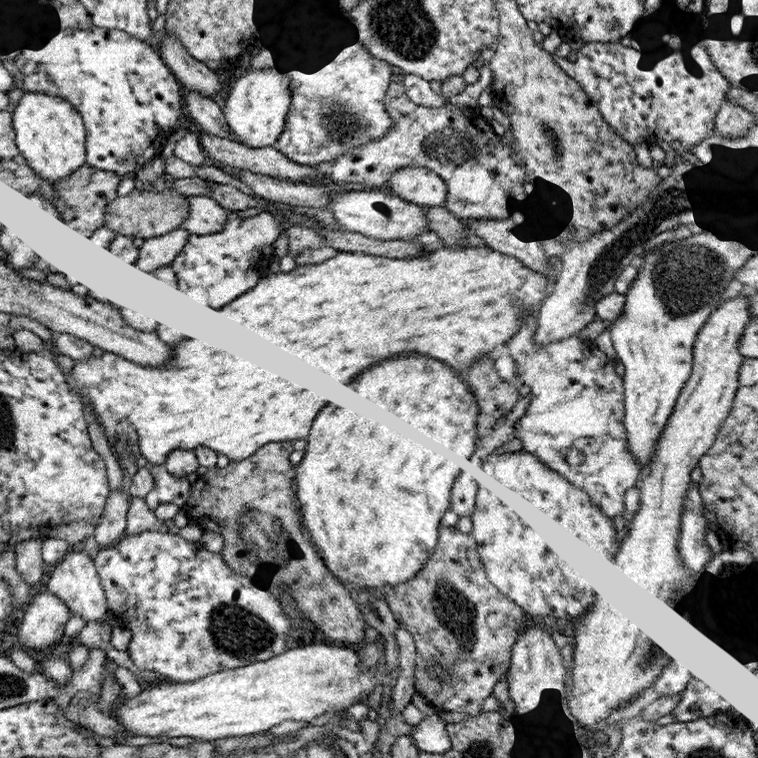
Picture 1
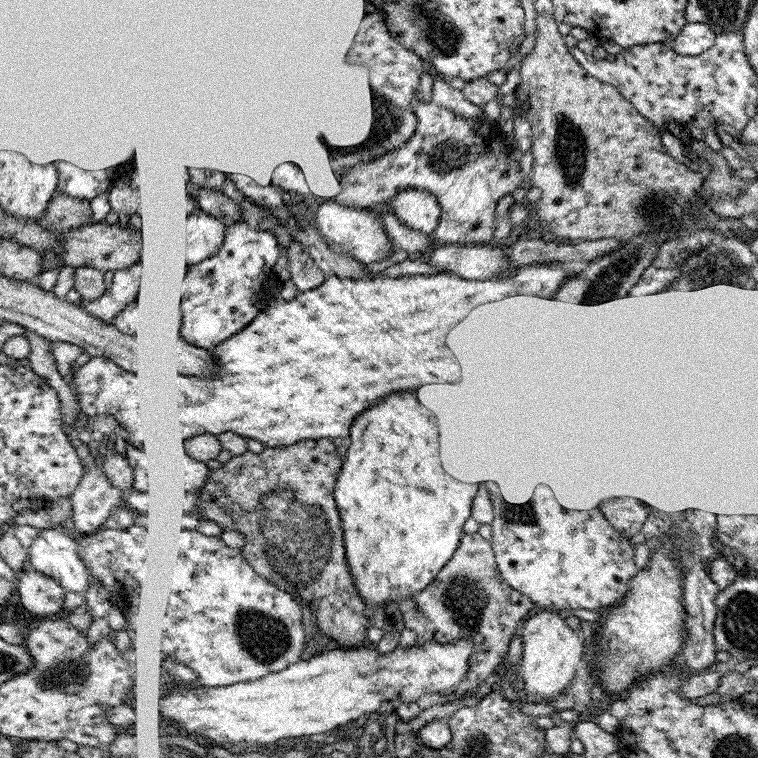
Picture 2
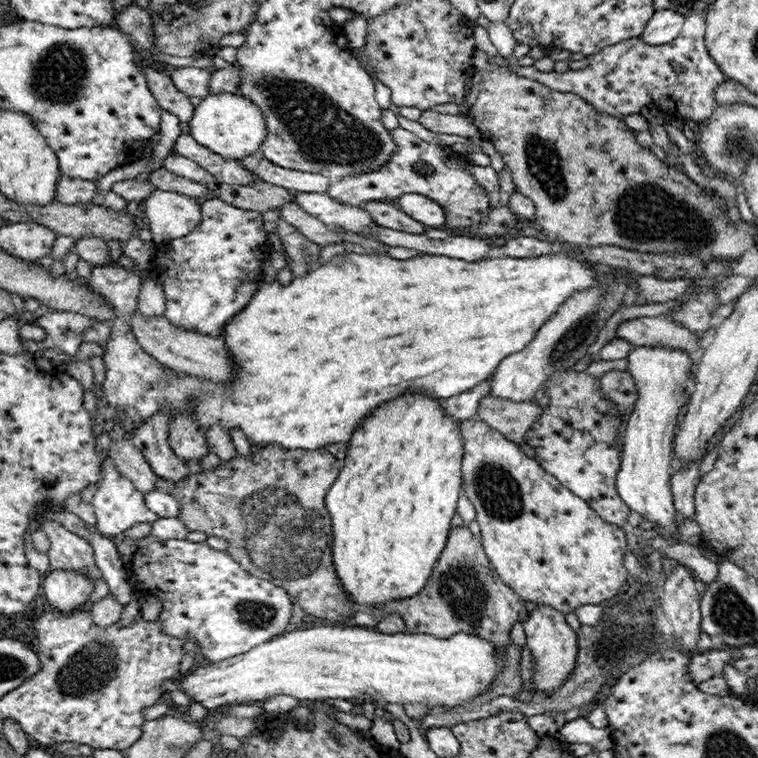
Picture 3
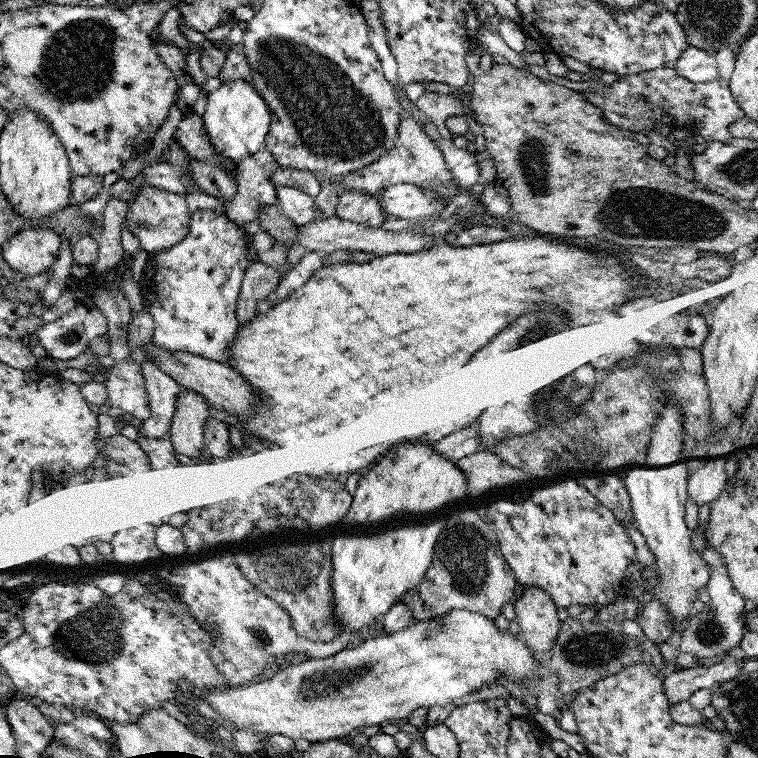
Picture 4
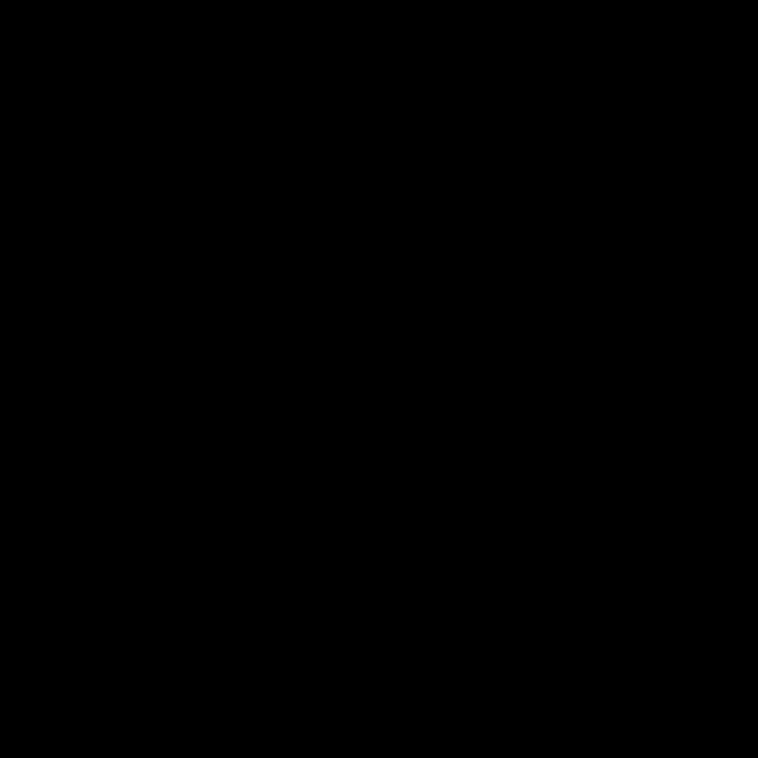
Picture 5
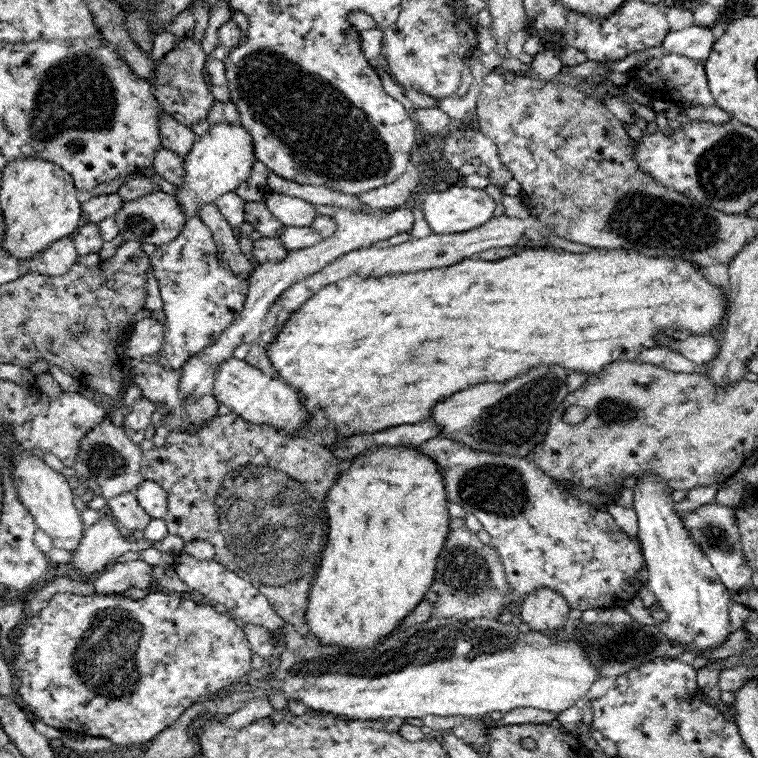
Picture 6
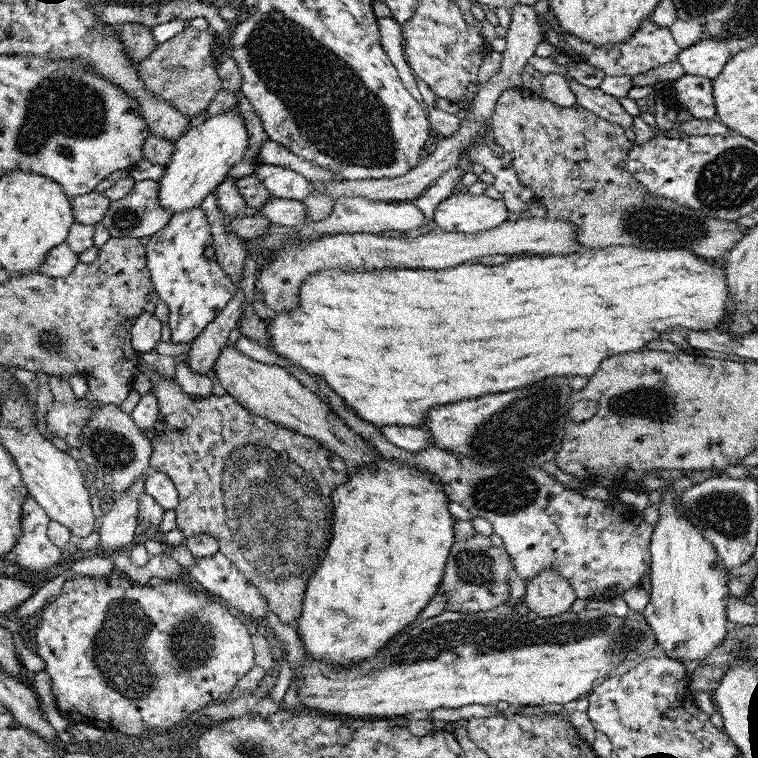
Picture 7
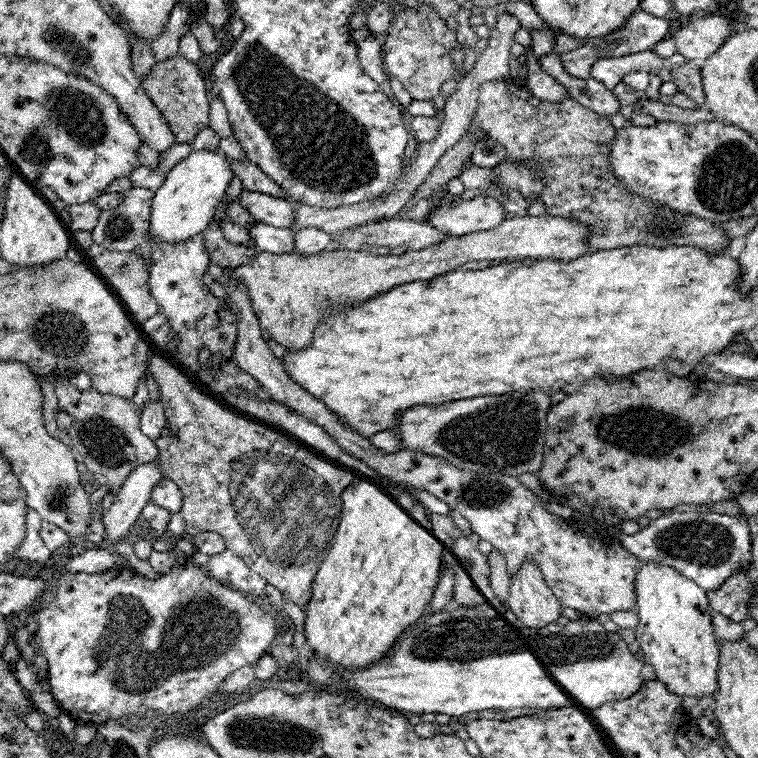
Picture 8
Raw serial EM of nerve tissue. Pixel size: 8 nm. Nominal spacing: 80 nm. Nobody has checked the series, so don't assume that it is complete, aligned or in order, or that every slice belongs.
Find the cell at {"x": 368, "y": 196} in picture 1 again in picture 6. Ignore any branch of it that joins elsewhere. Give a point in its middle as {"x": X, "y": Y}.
{"x": 291, "y": 211}

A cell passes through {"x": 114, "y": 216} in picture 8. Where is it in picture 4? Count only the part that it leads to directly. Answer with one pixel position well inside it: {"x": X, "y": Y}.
{"x": 159, "y": 221}

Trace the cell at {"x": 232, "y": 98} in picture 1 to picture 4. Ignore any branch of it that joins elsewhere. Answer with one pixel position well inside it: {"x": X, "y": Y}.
{"x": 240, "y": 122}

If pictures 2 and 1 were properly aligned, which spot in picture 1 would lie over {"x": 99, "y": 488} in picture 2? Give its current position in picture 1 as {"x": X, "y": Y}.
{"x": 123, "y": 495}

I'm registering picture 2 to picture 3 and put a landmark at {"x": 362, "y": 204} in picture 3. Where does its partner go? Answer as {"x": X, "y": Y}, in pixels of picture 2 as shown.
{"x": 364, "y": 213}

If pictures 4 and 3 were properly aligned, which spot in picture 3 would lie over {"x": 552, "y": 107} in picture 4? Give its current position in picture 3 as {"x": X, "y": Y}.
{"x": 548, "y": 106}

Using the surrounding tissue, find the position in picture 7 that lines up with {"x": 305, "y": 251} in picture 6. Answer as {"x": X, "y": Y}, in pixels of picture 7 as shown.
{"x": 300, "y": 227}

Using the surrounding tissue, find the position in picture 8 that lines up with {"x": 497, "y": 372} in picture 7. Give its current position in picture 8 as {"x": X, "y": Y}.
{"x": 483, "y": 373}

